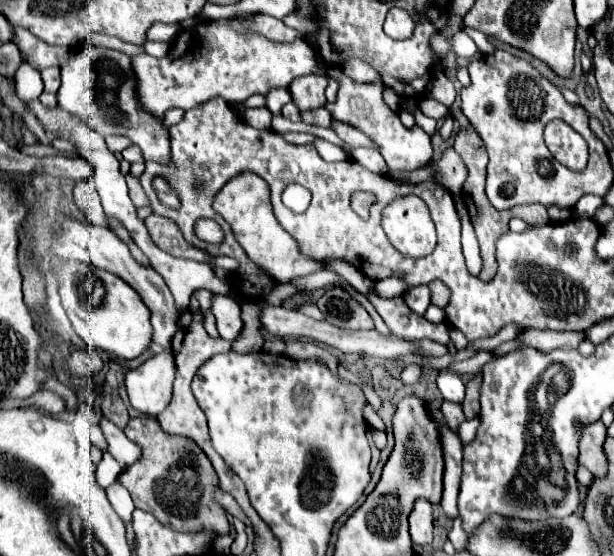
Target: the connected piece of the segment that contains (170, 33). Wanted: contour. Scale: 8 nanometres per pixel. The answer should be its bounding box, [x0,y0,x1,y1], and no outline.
[147,23,181,41]

